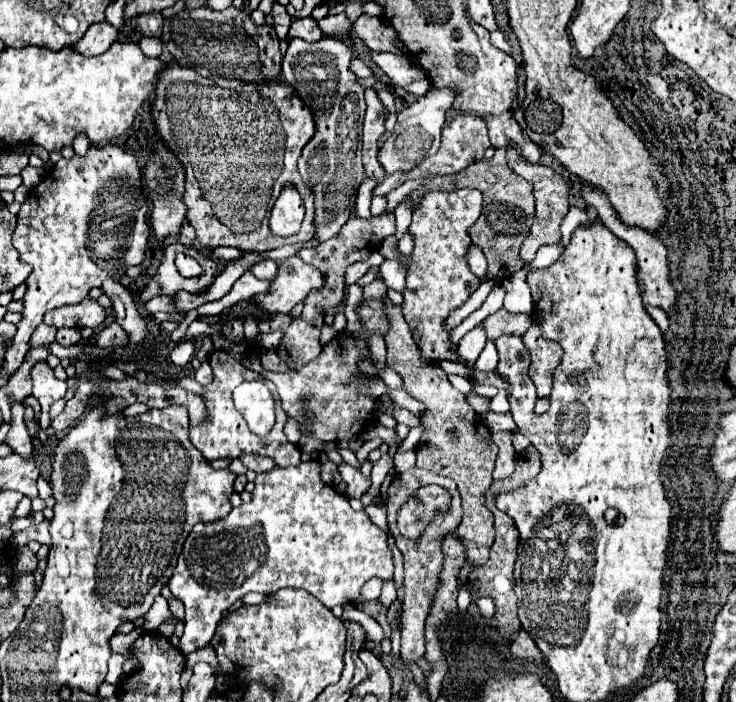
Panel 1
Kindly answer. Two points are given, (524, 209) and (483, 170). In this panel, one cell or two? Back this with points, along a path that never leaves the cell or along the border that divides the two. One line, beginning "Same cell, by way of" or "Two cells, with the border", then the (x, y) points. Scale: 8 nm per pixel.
Same cell, by way of (513, 186), (501, 172)

